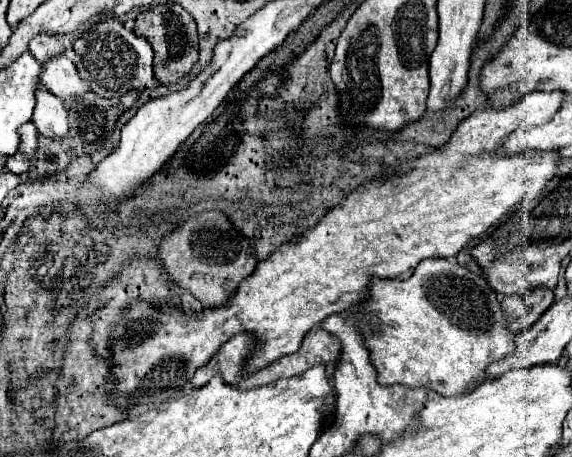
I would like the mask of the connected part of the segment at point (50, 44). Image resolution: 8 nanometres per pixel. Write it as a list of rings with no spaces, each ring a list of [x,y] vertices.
[[[35,35],[29,43],[29,51],[31,51],[31,55],[35,55],[35,59],[39,63],[45,63],[47,59],[53,59],[53,55],[65,53],[65,47],[59,39],[55,39],[51,35]]]

